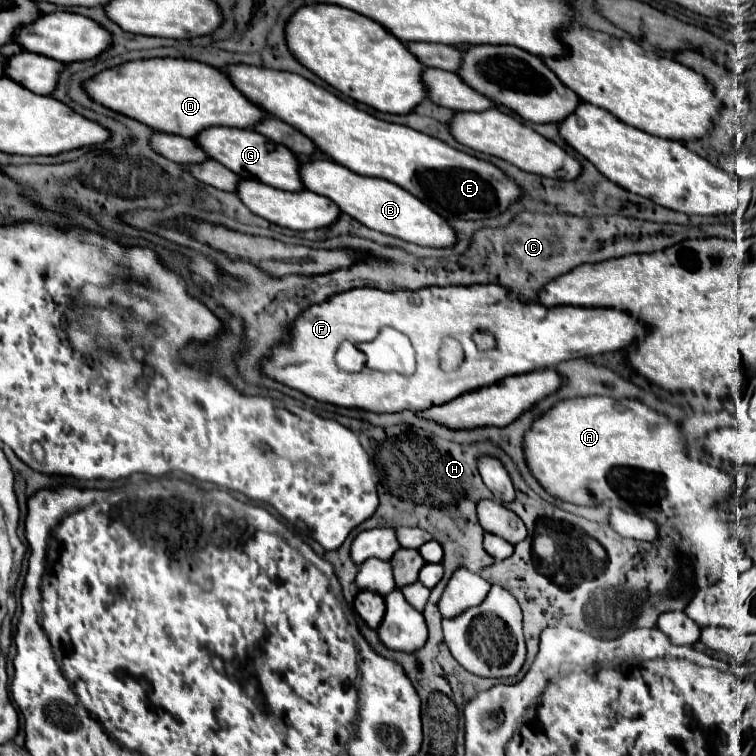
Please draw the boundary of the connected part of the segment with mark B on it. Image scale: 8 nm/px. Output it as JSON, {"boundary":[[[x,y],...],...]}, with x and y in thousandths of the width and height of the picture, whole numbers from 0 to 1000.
{"boundary":[[[430,210],[398,216],[396,226],[398,226],[396,231],[401,231],[401,247],[406,253],[414,253],[419,258],[438,263],[451,282],[459,282],[462,287],[472,290],[488,303],[496,303],[496,306],[528,313],[533,319],[560,324],[560,327],[597,327],[604,316],[602,306],[591,298],[591,292],[583,284],[578,284],[570,274],[565,274],[552,261],[525,247],[522,242],[472,231],[462,226],[459,221],[451,221],[448,216],[430,213]]]}

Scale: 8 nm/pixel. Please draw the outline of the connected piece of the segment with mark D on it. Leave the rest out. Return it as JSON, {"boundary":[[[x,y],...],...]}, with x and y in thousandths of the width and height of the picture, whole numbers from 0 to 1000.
{"boundary":[[[250,78],[168,81],[112,104],[110,118],[123,134],[152,149],[192,163],[202,173],[250,184],[255,184],[266,171],[282,165],[332,171],[332,165],[351,155],[348,144],[316,126],[308,110],[300,110],[300,99],[295,94]]]}

